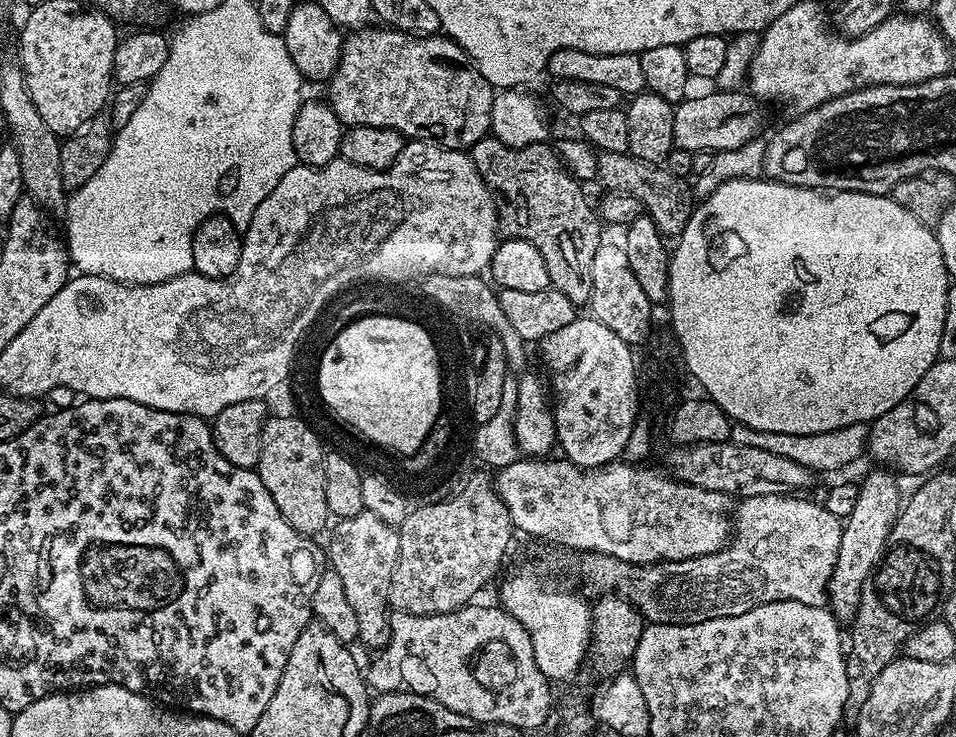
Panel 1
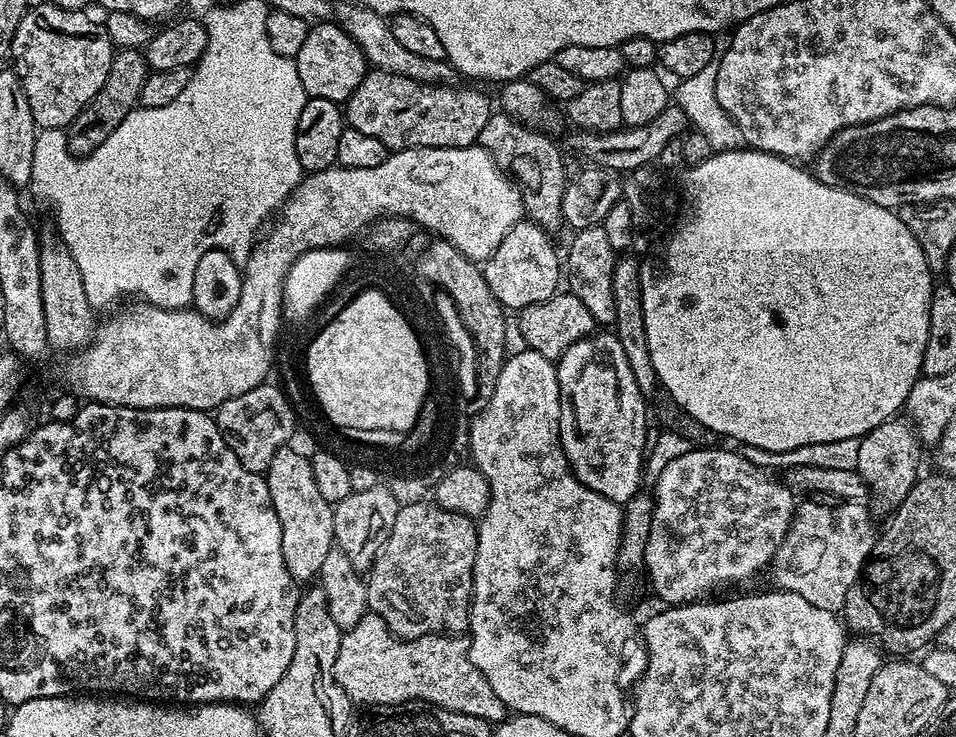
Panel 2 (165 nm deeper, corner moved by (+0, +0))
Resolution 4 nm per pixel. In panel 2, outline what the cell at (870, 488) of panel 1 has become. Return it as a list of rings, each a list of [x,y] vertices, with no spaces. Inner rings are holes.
[[[893,418],[874,426],[860,437],[856,471],[868,483],[870,508],[873,513],[891,514],[904,501],[908,491],[916,485],[920,468],[922,445],[916,429],[907,419]],[[901,419],[901,420],[900,420]]]

